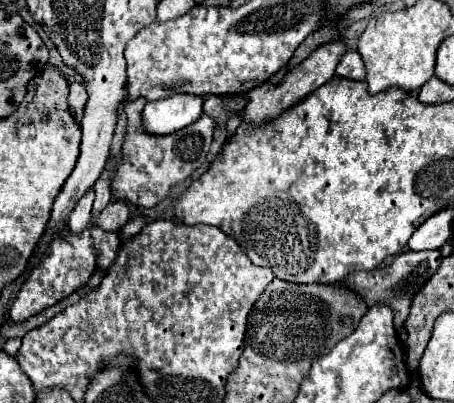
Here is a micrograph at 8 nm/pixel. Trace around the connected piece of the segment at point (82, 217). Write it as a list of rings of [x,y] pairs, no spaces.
[[[90,190],[74,208],[70,220],[68,220],[68,228],[72,234],[80,234],[88,228],[90,222],[90,210],[92,210],[92,202],[94,202],[94,190]]]

